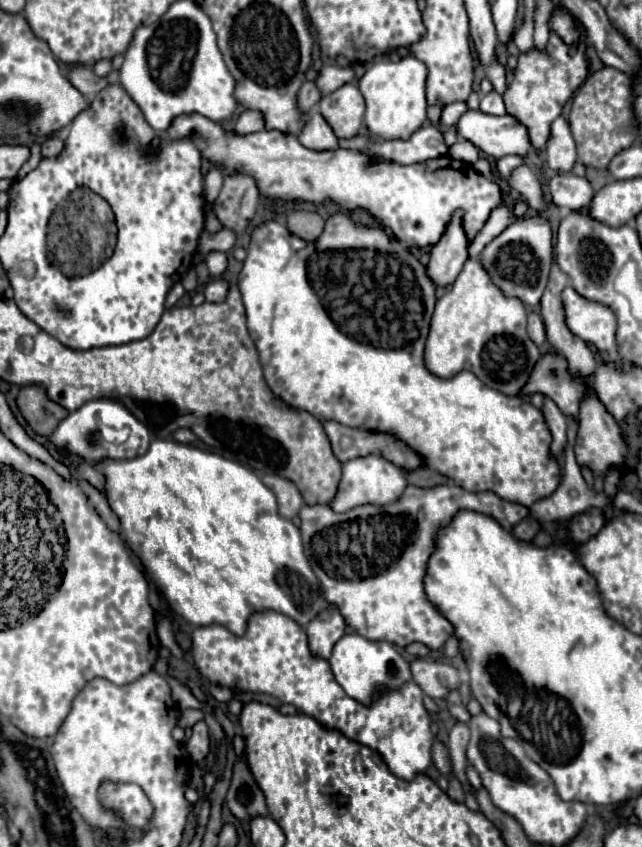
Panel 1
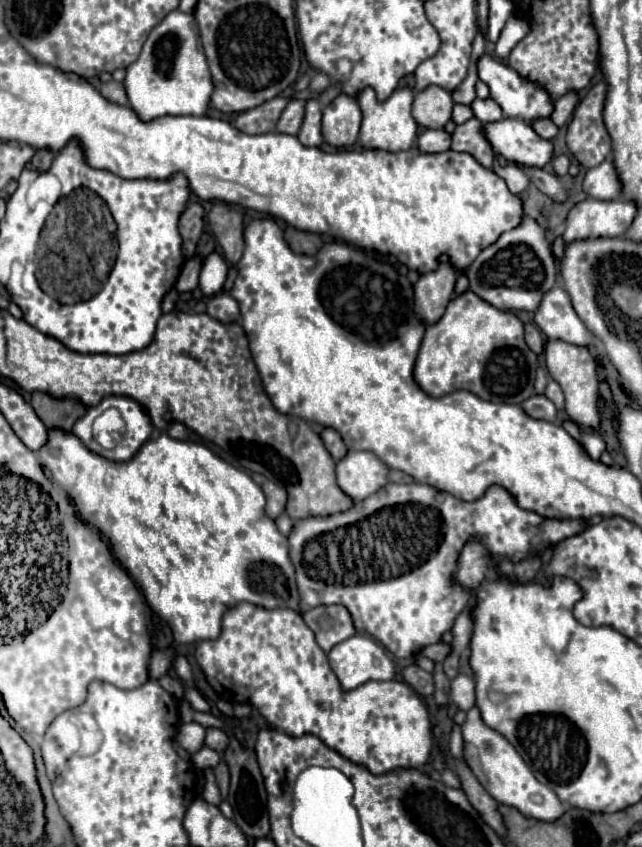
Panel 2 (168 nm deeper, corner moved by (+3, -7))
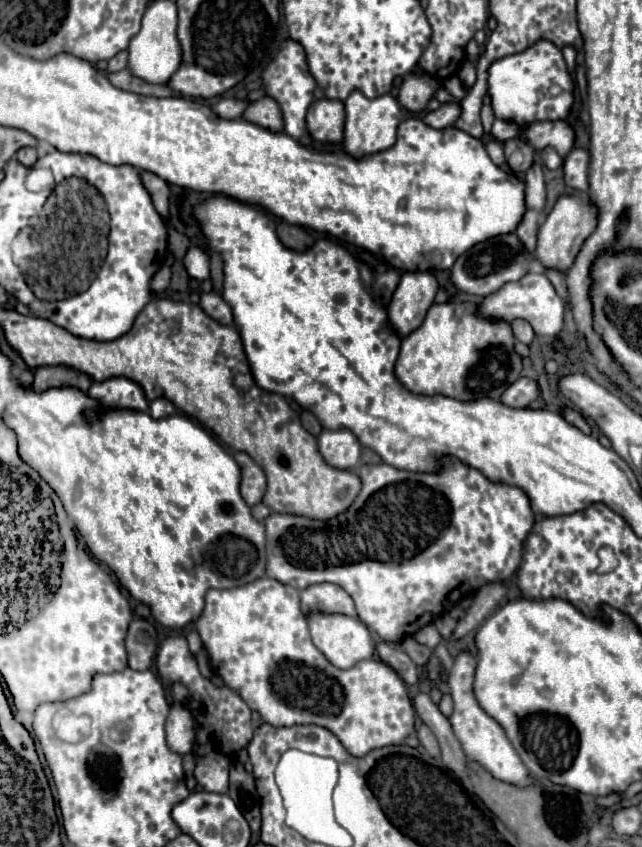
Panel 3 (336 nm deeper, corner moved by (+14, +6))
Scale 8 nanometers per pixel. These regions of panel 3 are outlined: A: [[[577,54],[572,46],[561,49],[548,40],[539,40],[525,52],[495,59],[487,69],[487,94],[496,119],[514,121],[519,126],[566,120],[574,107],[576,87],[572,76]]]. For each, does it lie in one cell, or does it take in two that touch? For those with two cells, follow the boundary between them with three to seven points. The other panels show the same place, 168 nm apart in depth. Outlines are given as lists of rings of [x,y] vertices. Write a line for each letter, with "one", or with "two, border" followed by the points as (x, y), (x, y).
A: two, border (561, 49), (565, 68), (572, 75)

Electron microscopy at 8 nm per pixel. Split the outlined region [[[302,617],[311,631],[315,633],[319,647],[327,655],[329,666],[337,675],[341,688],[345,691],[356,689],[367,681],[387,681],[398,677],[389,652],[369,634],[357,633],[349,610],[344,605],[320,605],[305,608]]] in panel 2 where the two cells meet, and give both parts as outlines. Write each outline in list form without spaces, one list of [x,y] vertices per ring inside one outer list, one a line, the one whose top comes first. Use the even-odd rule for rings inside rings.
[[[320,605],[305,608],[302,617],[311,631],[315,633],[316,641],[325,654],[329,653],[337,643],[357,633],[349,610],[344,605]]]
[[[356,633],[349,637],[349,639],[334,645],[326,655],[331,670],[335,672],[338,681],[340,681],[341,688],[345,691],[356,689],[356,687],[364,685],[367,681],[387,681],[398,677],[389,652],[377,640],[370,637],[369,634]]]

